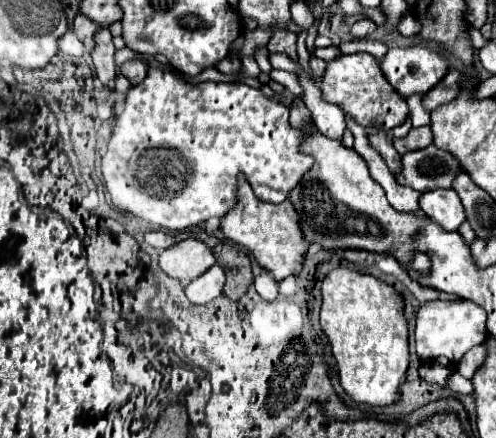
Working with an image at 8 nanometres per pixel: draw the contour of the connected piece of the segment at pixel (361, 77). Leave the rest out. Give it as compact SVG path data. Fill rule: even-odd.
M354 53L354 55L338 55L336 59L326 63L326 71L322 75L322 97L326 103L338 105L350 119L358 125L370 127L384 127L386 131L394 129L408 117L408 105L404 97L400 97L384 79L378 61L368 53Z

